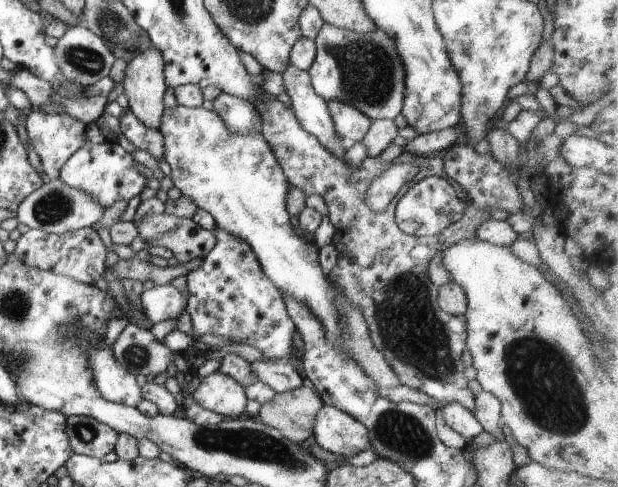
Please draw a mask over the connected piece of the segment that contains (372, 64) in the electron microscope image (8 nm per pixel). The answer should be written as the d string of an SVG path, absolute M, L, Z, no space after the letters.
M324 23L318 30L314 43L316 44L316 57L307 71L311 77L311 84L319 96L326 101L337 99L352 104L369 116L372 121L394 119L402 114L405 69L400 56L394 50L396 42L387 36L385 31L376 28L369 34L361 34Z

